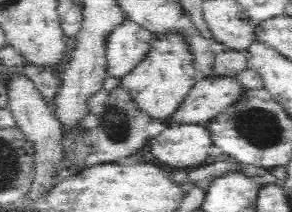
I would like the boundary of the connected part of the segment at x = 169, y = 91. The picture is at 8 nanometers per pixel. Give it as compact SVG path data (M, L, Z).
M158 38L151 47L151 53L128 75L121 78L120 85L128 92L128 97L132 98L140 114L168 126L184 98L201 78L192 68L192 58L189 57L188 50L184 49L180 38Z

